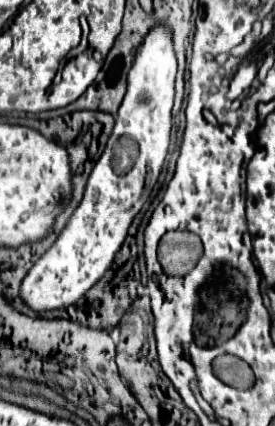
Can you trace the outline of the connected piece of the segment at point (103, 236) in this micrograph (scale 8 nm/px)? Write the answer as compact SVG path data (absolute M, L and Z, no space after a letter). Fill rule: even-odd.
M160 20L150 28L138 48L136 60L128 72L126 96L116 112L114 130L88 178L82 202L58 234L56 242L22 280L20 296L32 310L44 312L76 304L110 268L134 216L148 200L164 166L170 146L174 78L176 54L172 28Z

